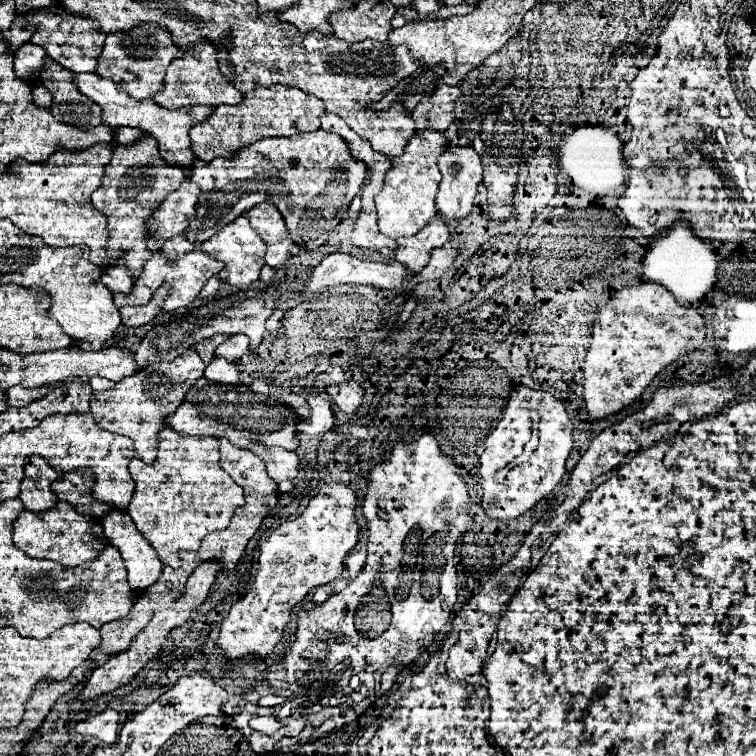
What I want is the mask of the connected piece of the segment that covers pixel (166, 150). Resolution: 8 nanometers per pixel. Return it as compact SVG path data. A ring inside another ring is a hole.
M75 74L73 84L77 86L77 90L81 94L85 94L87 98L91 98L93 102L97 102L103 110L103 124L115 128L139 128L147 134L151 134L157 142L159 142L159 152L163 156L163 160L171 166L181 166L187 174L187 168L191 166L191 162L195 160L195 154L191 150L191 140L189 140L189 128L195 126L197 122L201 122L201 118L207 118L207 114L213 112L211 106L189 106L189 108L179 108L179 110L167 110L163 106L153 104L151 100L135 100L135 98L127 98L127 94L119 92L115 82L105 80L97 74Z

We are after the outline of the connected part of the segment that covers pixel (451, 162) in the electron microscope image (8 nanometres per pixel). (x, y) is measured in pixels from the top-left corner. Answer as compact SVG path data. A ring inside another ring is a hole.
M451 146L447 148L441 158L439 158L439 170L443 174L443 180L439 184L437 192L437 210L447 218L447 222L461 220L465 218L471 208L473 208L473 196L477 192L477 184L483 180L483 166L481 166L481 156L475 152L475 148L469 146Z

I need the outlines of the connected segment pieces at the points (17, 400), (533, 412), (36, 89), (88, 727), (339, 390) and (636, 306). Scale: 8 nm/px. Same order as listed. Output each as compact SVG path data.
M13 386L7 390L7 406L27 406L29 402L37 400L43 396L43 388L33 388L33 390L25 390L21 386Z
M517 388L511 392L505 412L495 432L485 441L485 450L481 454L481 485L483 488L482 507L493 520L511 520L525 510L533 508L543 496L547 496L553 486L557 486L565 474L565 460L573 446L573 424L567 416L563 402L549 392Z
M35 84L33 86L33 102L35 106L41 106L41 108L49 108L51 106L51 94L45 86L41 84Z
M103 710L83 722L77 722L75 730L83 736L93 736L105 744L113 744L117 740L117 724L119 714L115 710Z
M343 380L341 384L325 386L325 392L333 398L333 402L347 414L355 412L361 404L361 384L357 380Z
M643 282L633 288L619 290L597 314L593 330L591 330L591 346L585 356L585 378L583 378L583 396L587 410L593 418L607 418L613 412L619 412L633 400L641 396L641 392L651 384L657 372L661 372L667 364L681 358L689 350L695 350L703 344L705 338L705 322L697 310L681 306L675 302L667 290L655 282Z

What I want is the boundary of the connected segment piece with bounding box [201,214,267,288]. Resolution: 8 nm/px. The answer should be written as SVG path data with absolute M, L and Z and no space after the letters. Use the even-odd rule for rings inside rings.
M241 214L239 218L235 218L233 222L225 224L223 230L219 230L213 238L209 238L207 242L201 244L201 250L205 254L209 254L215 260L221 260L225 266L223 270L217 274L223 282L237 286L237 288L247 288L251 282L255 282L259 278L259 272L263 268L263 256L265 256L265 242L259 238L259 234L255 234L255 230L251 230L245 214Z

